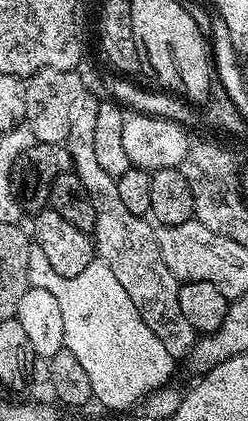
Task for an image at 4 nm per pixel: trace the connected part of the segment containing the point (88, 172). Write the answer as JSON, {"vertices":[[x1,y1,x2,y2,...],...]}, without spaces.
{"vertices":[[83,96,82,102,72,115,72,131,68,131,64,142,70,153,72,172,88,187,88,195,92,195,92,207,96,207,96,227,92,240,97,256,108,267,112,267,112,275,120,279,120,287,128,291,128,299,136,303,136,311,148,323,152,335,164,343,168,355,175,359,189,358,194,350,196,334,192,323,180,315,180,295,177,277,168,271,168,263,160,255,160,243,155,226,146,217,137,217,124,207,120,199,120,187,117,180,100,167,100,159,96,156,96,111,98,101]]}

